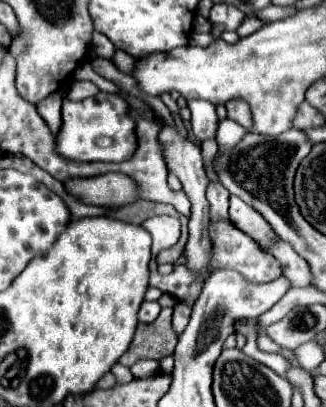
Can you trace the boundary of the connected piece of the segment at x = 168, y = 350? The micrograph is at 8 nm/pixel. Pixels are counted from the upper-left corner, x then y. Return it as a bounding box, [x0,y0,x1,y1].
[119,314,177,366]

